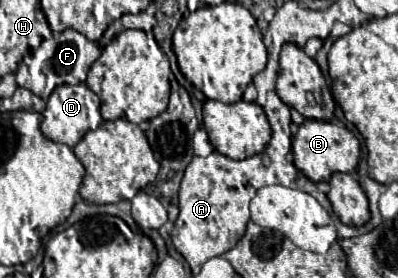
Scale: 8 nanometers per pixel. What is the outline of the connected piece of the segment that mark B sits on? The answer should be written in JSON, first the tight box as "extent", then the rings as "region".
{"extent":[291,119,361,183],"region":[[[307,119],[299,127],[297,135],[293,137],[291,151],[295,155],[295,161],[293,161],[295,167],[315,183],[329,181],[333,173],[353,173],[361,157],[361,145],[347,127],[325,123],[325,121],[313,121],[313,119]]]}

